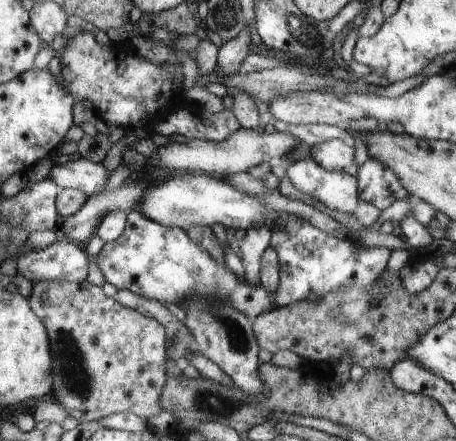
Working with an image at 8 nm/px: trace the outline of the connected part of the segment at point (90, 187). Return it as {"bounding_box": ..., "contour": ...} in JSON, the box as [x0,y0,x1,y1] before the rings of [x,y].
{"bounding_box":[48,158,111,196],"contour":[[[83,158],[53,165],[48,176],[62,188],[76,189],[88,196],[104,191],[109,177],[111,172],[107,171],[102,163],[93,163]]]}

